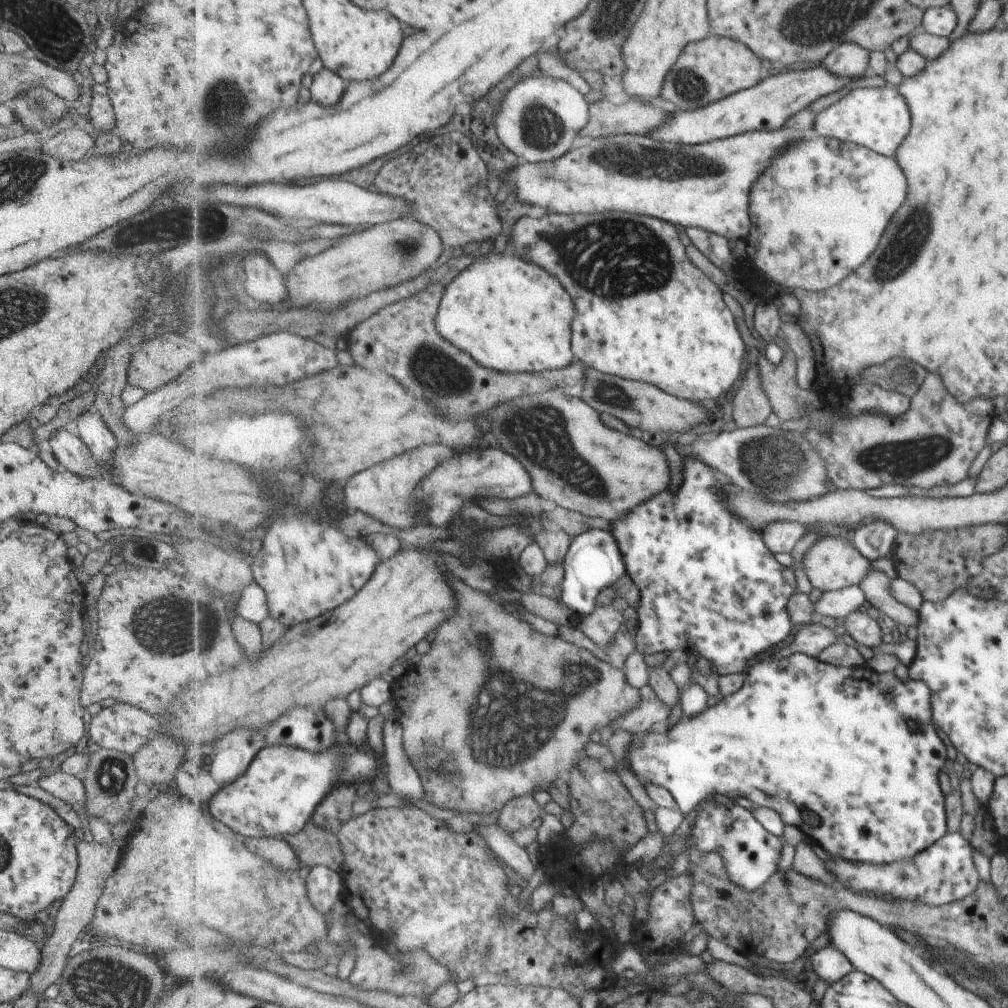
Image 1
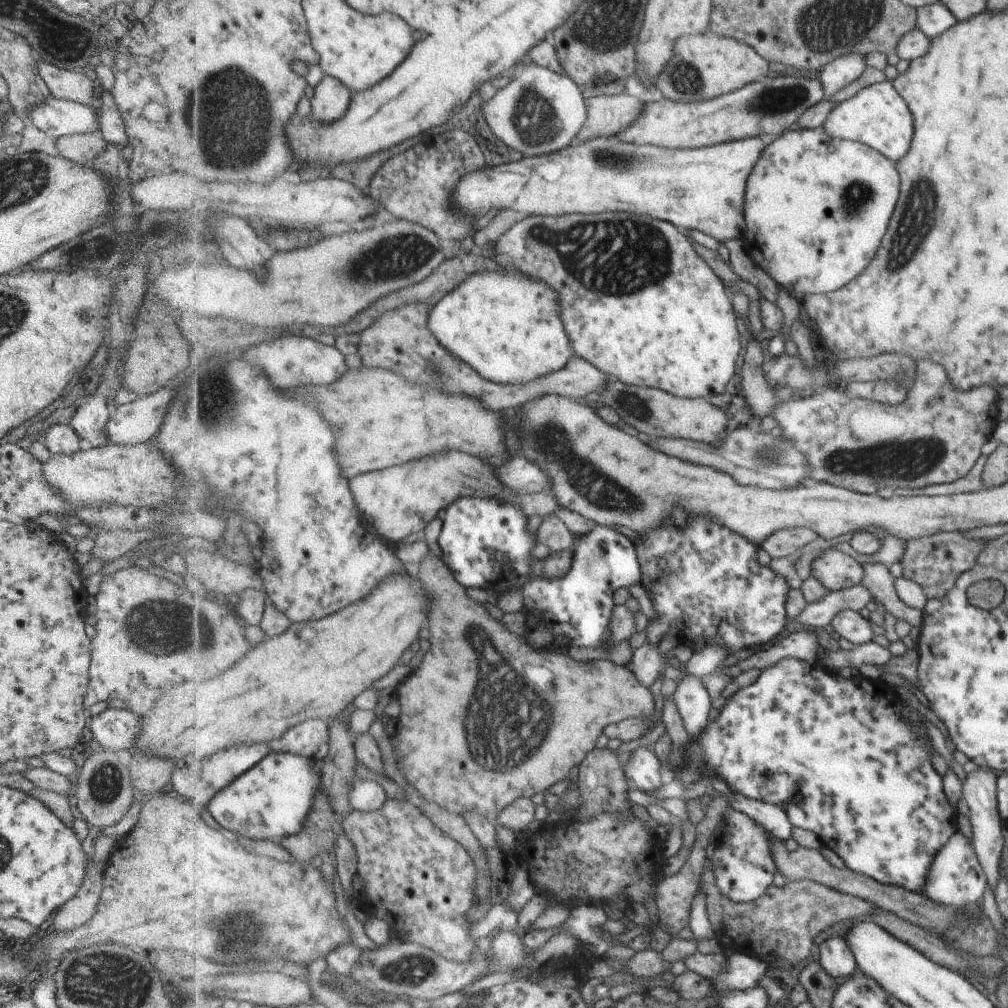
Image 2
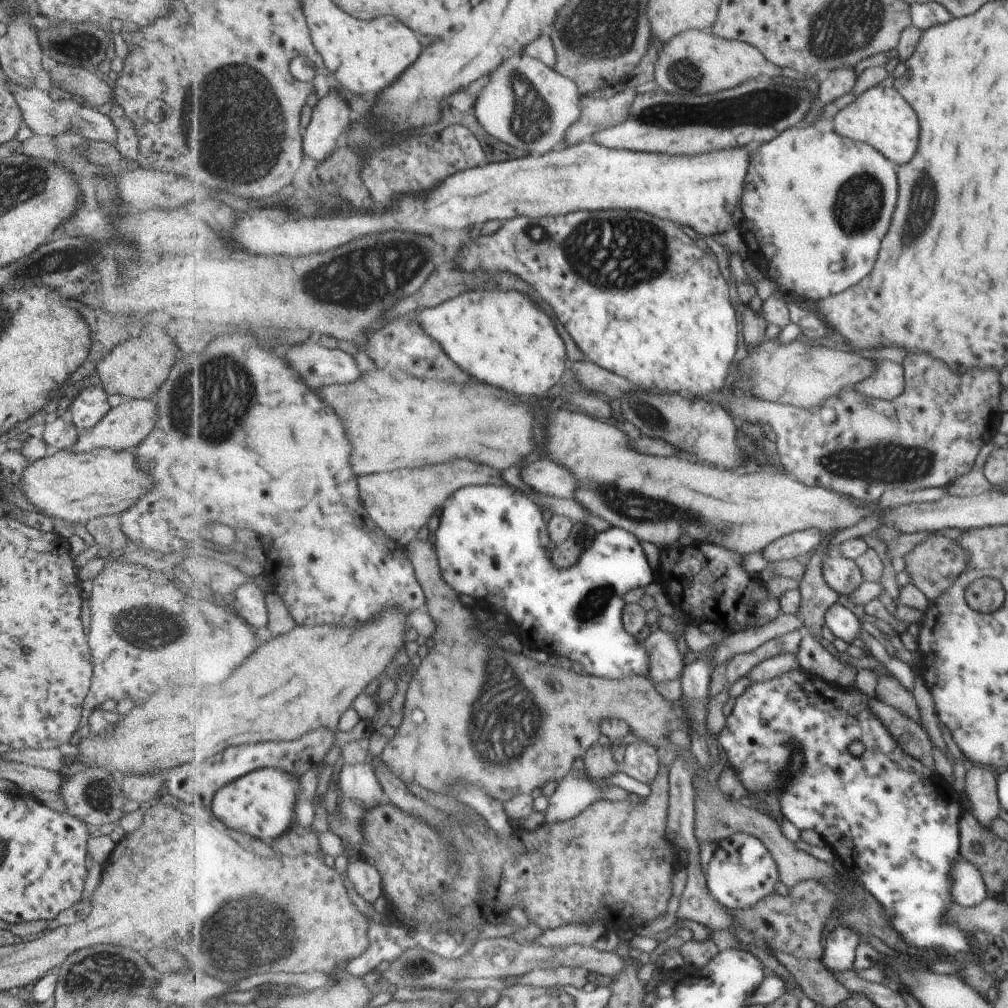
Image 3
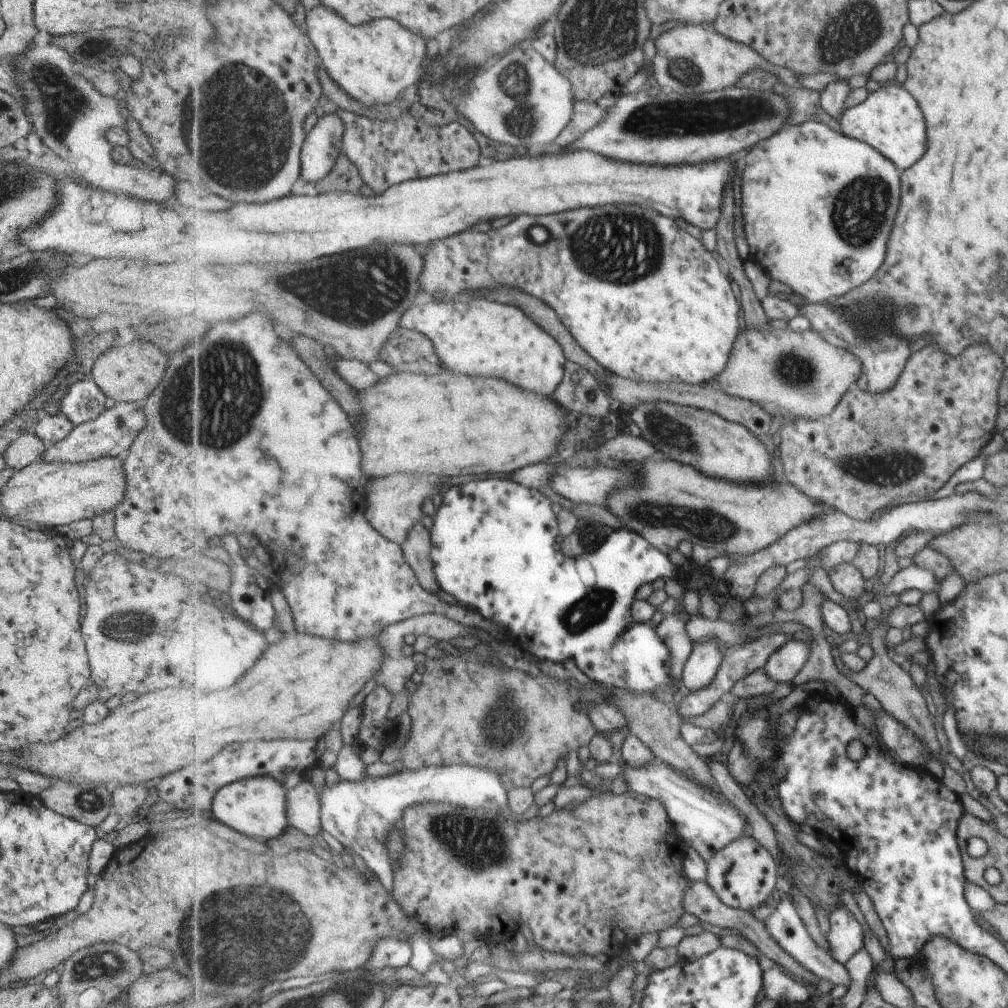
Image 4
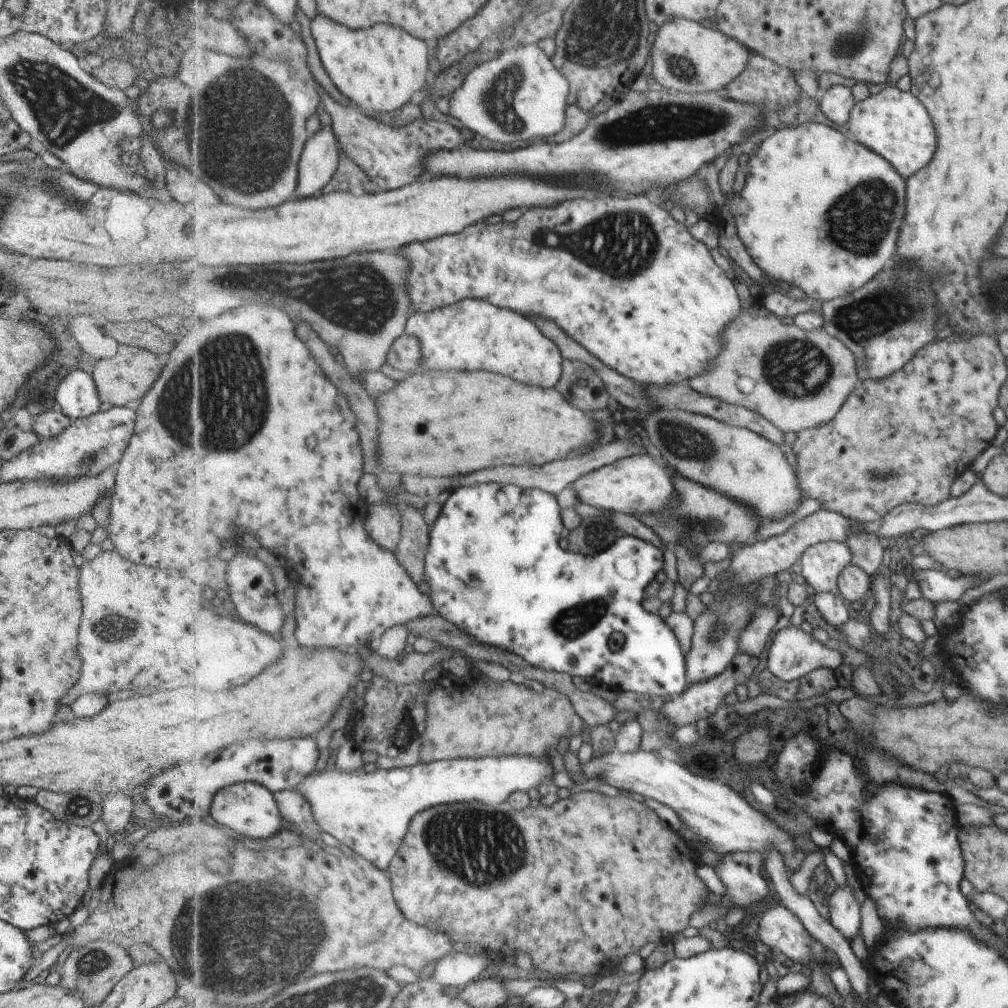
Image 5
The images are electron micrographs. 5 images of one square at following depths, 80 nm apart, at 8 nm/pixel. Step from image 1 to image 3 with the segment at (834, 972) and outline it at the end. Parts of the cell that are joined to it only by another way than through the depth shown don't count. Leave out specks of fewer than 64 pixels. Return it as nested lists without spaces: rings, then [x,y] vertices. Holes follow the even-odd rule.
[[[839,925],[824,937],[822,960],[833,972],[847,972],[855,967],[855,952],[861,937],[853,931],[854,928]]]

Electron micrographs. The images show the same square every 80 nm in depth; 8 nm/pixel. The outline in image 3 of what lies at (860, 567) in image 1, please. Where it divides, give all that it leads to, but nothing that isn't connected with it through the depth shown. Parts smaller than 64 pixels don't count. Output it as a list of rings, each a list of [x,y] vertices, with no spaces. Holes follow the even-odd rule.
[[[841,553],[829,554],[825,558],[822,571],[827,584],[836,590],[839,596],[849,597],[862,581],[862,574],[855,561]]]

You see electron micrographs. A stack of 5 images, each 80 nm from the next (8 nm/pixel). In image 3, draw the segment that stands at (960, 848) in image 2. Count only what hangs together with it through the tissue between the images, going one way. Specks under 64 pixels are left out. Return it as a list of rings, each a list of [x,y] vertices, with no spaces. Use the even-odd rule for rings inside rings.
[[[961,850],[955,860],[951,860],[951,900],[957,905],[966,908],[973,908],[979,902],[985,901],[985,883],[979,874],[979,870],[961,858]]]

